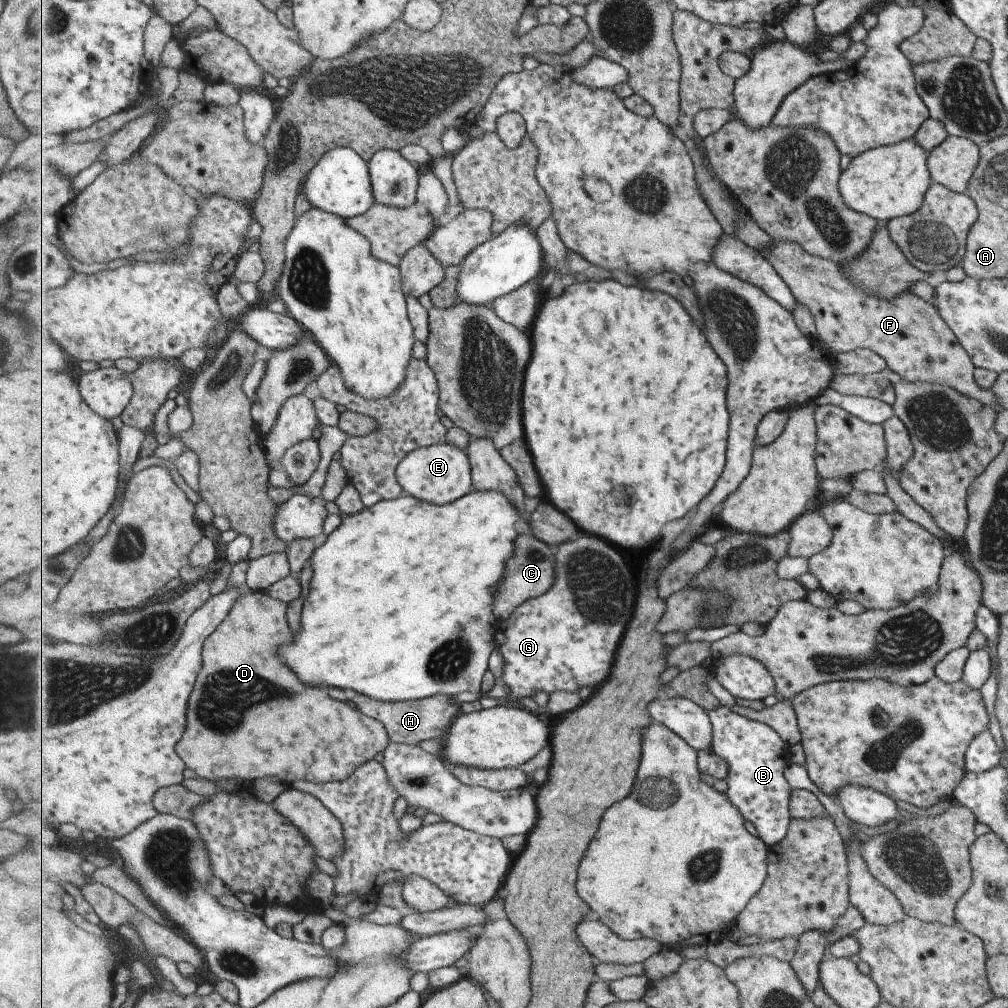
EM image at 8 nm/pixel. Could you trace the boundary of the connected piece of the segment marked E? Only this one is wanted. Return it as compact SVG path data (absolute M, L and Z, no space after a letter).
M448 442L421 447L410 452L398 466L397 476L405 494L438 505L455 502L475 490L470 456L466 449Z

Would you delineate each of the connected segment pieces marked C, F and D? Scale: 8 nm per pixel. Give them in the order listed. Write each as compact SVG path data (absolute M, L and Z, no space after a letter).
M535 534L519 535L516 541L516 554L510 559L506 576L496 593L495 614L499 621L506 621L525 601L550 591L556 579L556 550Z
M774 239L774 246L769 251L764 251L763 254L774 264L786 283L793 289L796 300L810 310L814 319L816 335L833 352L846 353L856 349L872 350L885 360L888 366L887 372L898 374L909 383L917 380L945 385L966 397L990 406L995 412L1001 411L999 408L995 408L996 398L993 391L981 389L973 381L973 364L969 355L959 346L953 331L945 324L932 304L909 292L887 301L874 295L867 296L850 283L839 268L839 263L813 256L795 243Z
M250 590L235 603L221 626L207 639L202 652L202 667L190 696L186 734L177 746L179 756L197 776L210 781L243 782L277 776L279 781L291 786L301 781L343 782L379 752L384 754L392 743L386 725L380 720L331 698L326 688L307 686L281 660L277 650L293 642L287 608L289 604L267 592Z

